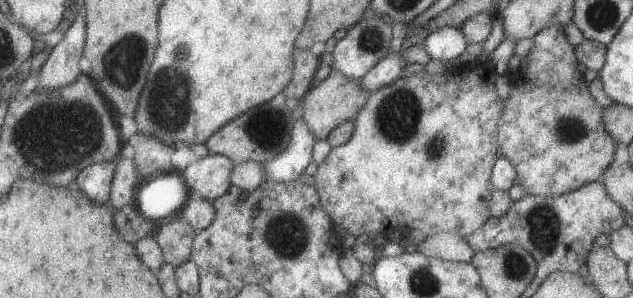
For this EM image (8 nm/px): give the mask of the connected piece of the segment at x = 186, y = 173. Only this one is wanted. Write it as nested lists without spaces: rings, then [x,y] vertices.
[[[209,153],[178,172],[183,176],[189,190],[198,191],[201,197],[212,200],[231,185],[229,176],[233,166],[234,162],[227,156]]]

